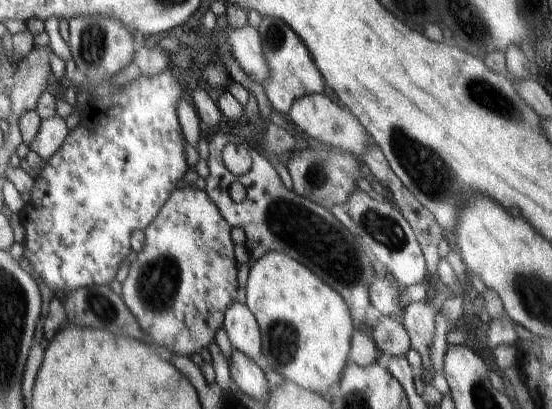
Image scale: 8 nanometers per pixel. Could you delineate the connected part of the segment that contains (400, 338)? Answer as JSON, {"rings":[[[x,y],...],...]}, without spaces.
{"rings":[[[382,315],[372,327],[376,347],[392,357],[404,357],[411,348],[405,327],[393,316]]]}

